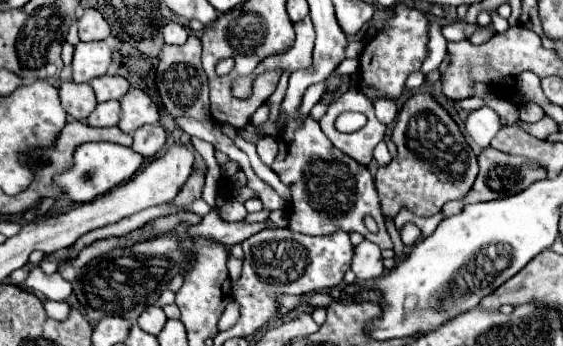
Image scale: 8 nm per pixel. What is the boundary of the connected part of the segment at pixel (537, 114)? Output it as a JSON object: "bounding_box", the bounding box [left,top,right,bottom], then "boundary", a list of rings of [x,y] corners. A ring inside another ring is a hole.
{"bounding_box":[519,103,545,122],"boundary":[[[529,103],[519,108],[519,118],[525,122],[537,122],[545,116],[543,109],[535,103]]]}

